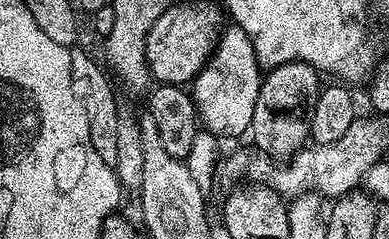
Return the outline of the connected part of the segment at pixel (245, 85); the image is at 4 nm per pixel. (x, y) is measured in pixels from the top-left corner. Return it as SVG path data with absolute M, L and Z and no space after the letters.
M237 23L223 28L213 57L192 82L194 105L198 108L198 119L204 129L219 139L249 134L263 76L264 69L256 59L254 44L248 39L246 30Z

